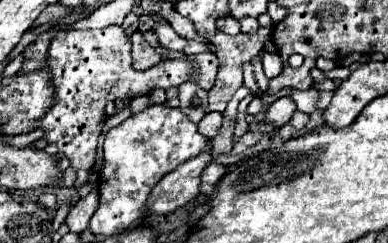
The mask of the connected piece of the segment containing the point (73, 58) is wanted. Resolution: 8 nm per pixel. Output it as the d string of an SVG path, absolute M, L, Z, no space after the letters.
M105 27L105 29L87 29L87 31L67 31L65 35L55 37L55 41L51 41L51 73L55 75L55 93L57 93L57 101L55 101L55 109L51 109L51 113L47 113L47 117L41 121L41 129L45 131L45 139L53 145L59 147L59 151L69 157L71 167L77 169L77 185L75 189L79 189L81 185L87 183L89 173L93 169L95 163L95 153L97 153L97 141L101 135L101 117L103 107L109 101L117 101L117 99L125 99L125 97L137 97L137 95L145 95L149 91L153 91L155 87L161 89L169 89L173 85L181 85L185 81L191 79L191 75L195 73L195 63L193 59L185 57L185 59L171 59L171 61L161 61L159 65L147 69L147 71L137 71L131 65L131 41L125 37L125 31L121 27Z

